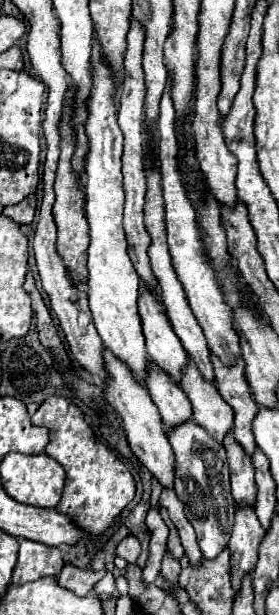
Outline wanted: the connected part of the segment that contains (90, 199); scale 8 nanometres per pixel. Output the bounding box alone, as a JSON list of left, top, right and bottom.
[85,58,149,386]

